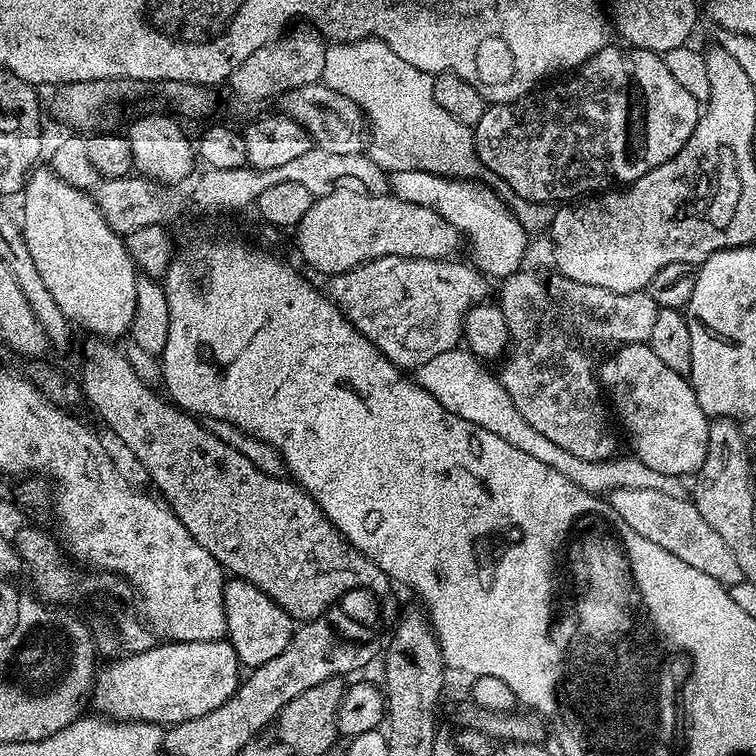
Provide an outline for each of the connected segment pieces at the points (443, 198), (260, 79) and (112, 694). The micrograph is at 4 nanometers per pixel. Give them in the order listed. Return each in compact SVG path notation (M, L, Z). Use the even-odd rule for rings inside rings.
M398 170L388 177L388 187L391 195L397 196L402 202L414 202L418 206L426 206L434 210L460 233L466 241L466 252L470 257L470 263L477 272L484 273L489 278L503 278L512 276L521 271L524 255L528 252L530 237L522 230L522 222L508 208L508 203L504 201L503 195L492 188L487 188L487 183L478 180L458 180L451 176L439 176L430 174L422 170Z
M293 27L285 31L280 39L254 50L254 54L250 54L250 58L246 58L246 62L242 62L242 66L232 72L232 92L242 103L264 104L267 100L275 101L298 86L323 81L326 66L325 41L319 32L311 27L304 27Z
M227 639L211 640L210 642L182 642L177 640L175 642L156 642L152 648L142 650L141 653L134 653L132 655L121 655L121 660L112 662L101 667L94 677L92 691L90 693L91 707L96 707L95 711L101 717L107 718L112 722L127 722L129 720L141 720L142 722L150 722L151 724L158 724L161 726L171 726L174 724L181 724L190 718L202 718L202 714L210 714L210 710L218 710L218 706L222 706L222 702L226 702L226 698L230 698L236 692L237 686L242 682L242 665L240 659L236 656L236 651L233 650L231 644Z

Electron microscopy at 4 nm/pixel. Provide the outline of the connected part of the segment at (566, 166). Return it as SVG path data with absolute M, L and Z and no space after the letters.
M609 46L598 55L592 56L579 68L571 73L569 80L564 80L561 84L549 83L549 88L541 87L533 90L520 100L515 100L513 104L488 104L480 121L474 125L474 139L476 141L476 153L478 158L488 167L489 173L493 177L505 180L507 191L516 192L522 198L533 200L539 204L559 205L561 202L572 202L577 198L587 197L589 194L600 194L613 186L627 186L634 183L638 178L650 174L662 162L674 158L678 150L690 138L694 126L700 121L702 111L701 101L694 98L694 94L689 94L686 89L674 78L674 74L666 66L663 55L651 52L645 48L634 48L631 46Z

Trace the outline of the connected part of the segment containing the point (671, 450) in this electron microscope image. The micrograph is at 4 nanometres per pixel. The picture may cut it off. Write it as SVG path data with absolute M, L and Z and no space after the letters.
M645 342L624 344L616 349L599 365L598 379L610 401L611 411L615 415L617 412L624 423L624 432L632 443L631 455L650 466L650 470L658 470L658 474L685 478L700 471L702 462L706 462L710 417L704 413L702 406L698 406L698 398L688 376L670 370L670 366L661 362L658 354L654 354L652 347Z

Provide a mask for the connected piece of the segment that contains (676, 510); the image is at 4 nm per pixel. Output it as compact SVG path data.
M615 488L610 494L612 509L634 530L634 534L642 534L642 538L650 538L662 550L670 550L682 562L694 566L694 570L702 570L702 574L710 574L719 584L731 586L744 581L742 566L734 558L730 546L706 523L706 518L698 514L695 503L684 496L662 494L662 490L642 490L641 488Z

